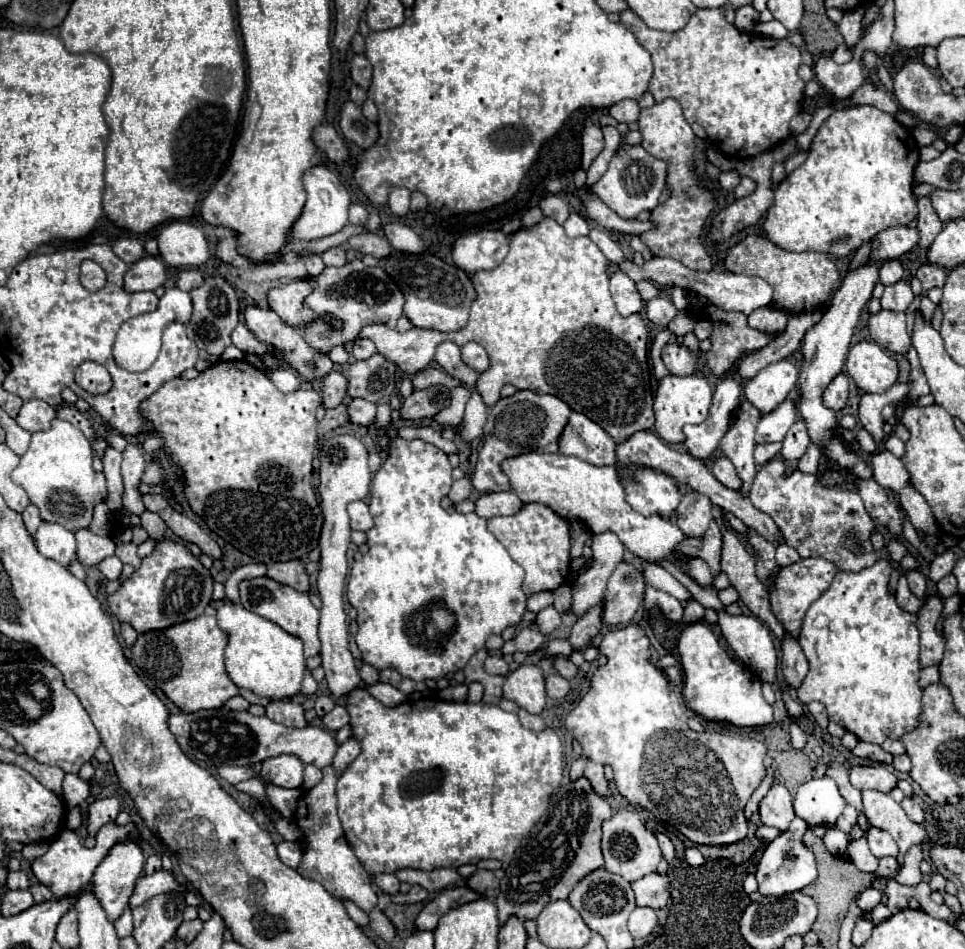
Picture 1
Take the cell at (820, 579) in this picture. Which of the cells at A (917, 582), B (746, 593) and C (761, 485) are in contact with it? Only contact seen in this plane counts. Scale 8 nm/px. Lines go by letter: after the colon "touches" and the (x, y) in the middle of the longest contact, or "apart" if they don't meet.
A: apart
B: touches (774, 613)
C: touches (825, 558)

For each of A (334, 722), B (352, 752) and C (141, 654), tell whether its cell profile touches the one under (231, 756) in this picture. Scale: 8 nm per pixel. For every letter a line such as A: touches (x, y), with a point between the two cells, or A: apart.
A: touches (325, 728)
B: touches (334, 755)
C: touches (201, 709)

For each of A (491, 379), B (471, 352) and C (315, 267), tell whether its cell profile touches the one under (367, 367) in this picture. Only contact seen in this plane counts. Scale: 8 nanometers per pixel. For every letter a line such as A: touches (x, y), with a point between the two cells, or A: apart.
A: touches (388, 359)
B: apart
C: apart

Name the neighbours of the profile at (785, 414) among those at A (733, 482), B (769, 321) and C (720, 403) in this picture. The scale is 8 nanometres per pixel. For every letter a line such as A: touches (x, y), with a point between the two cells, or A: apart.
A: apart
B: apart
C: apart

